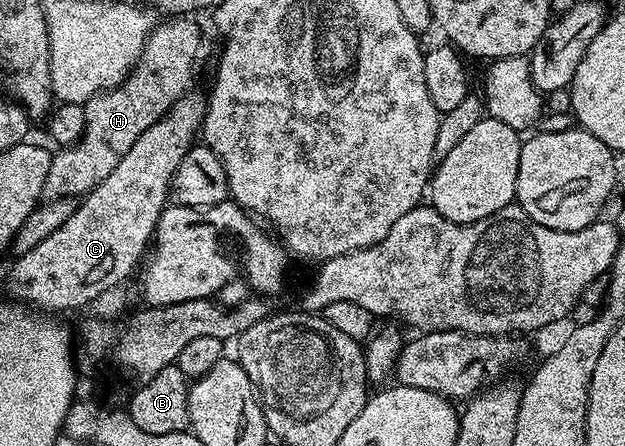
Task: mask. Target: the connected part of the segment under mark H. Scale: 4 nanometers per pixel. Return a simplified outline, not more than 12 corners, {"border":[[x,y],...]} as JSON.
{"border":[[153,27],[128,78],[83,104],[43,198],[83,197],[191,88],[200,27]]}

